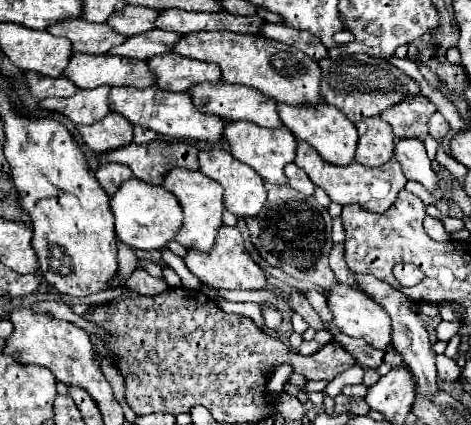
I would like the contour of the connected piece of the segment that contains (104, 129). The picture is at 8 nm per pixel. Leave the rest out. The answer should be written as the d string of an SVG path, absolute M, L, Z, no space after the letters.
M112 111L108 117L104 117L102 121L94 123L94 125L78 127L84 143L98 155L120 149L124 145L130 145L132 129L134 127L116 111Z

